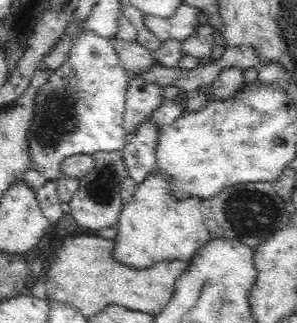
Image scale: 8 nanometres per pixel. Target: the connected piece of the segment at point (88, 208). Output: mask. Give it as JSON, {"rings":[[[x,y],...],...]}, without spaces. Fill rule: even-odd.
{"rings":[[[121,151],[99,152],[92,155],[94,167],[80,179],[80,185],[72,196],[71,214],[78,226],[89,230],[116,227],[122,210],[121,182],[127,178],[128,170]]]}

